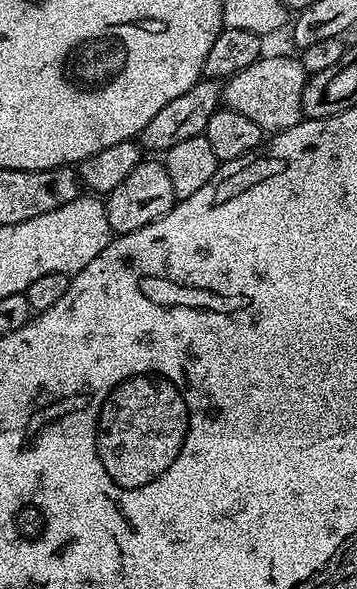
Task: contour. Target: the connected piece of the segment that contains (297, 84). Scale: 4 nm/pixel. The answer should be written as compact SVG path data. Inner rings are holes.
M266 54L230 76L222 86L221 98L228 110L243 113L243 117L255 121L255 125L259 125L263 133L286 131L303 118L303 89L306 78L307 72L300 58Z

